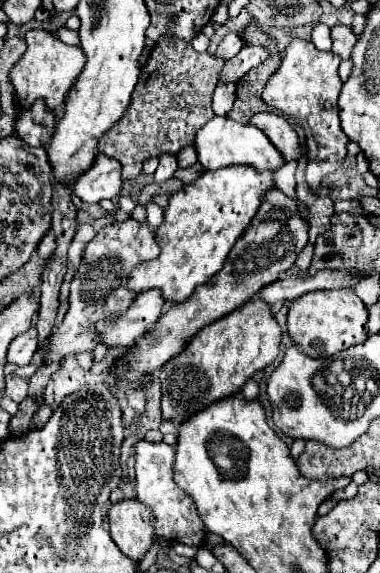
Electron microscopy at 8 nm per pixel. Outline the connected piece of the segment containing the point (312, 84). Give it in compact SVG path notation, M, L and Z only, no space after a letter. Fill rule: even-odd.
M295 38L283 56L279 70L269 78L263 88L263 102L299 122L305 128L309 160L307 160L307 184L313 192L319 190L323 178L343 166L347 156L347 136L339 126L337 98L341 92L341 80L337 74L339 58L333 52L317 50L313 42Z

